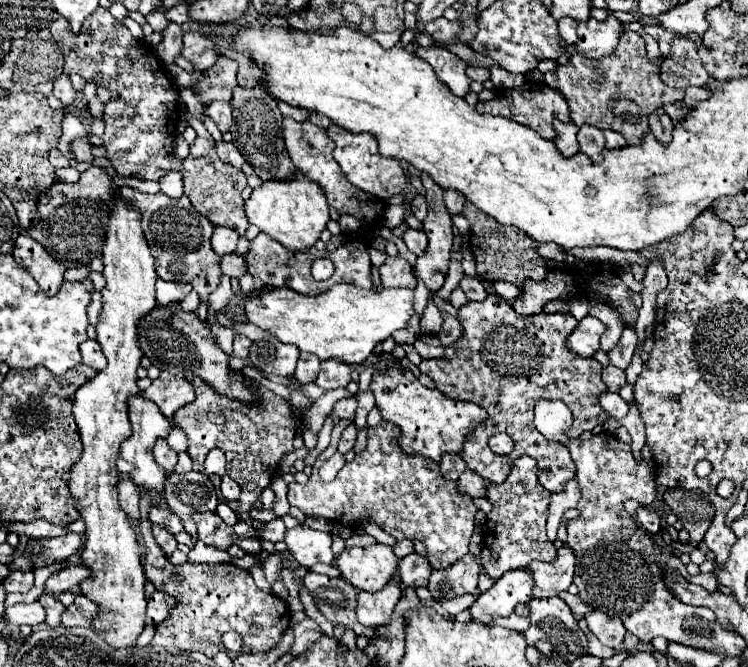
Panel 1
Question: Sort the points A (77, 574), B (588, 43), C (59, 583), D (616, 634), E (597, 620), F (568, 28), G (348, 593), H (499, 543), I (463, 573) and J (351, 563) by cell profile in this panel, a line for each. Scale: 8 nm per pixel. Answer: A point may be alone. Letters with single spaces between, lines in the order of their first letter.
A C
B
D E
F
G
H
I
J

